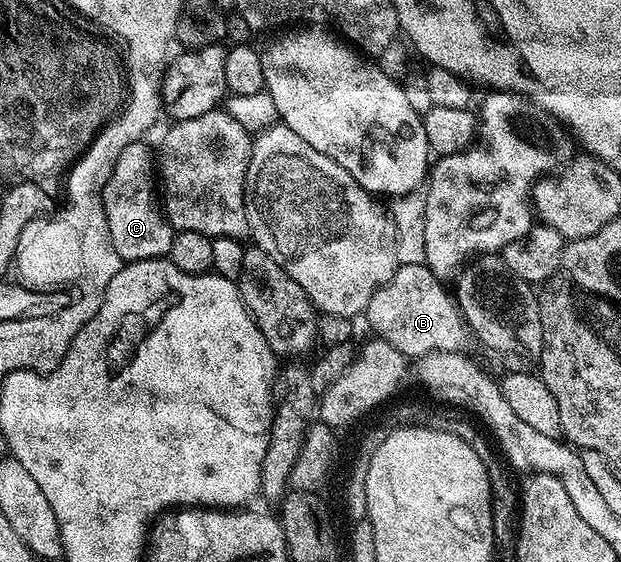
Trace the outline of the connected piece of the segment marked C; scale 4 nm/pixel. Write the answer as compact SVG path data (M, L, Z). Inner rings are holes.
M134 141L117 155L116 165L112 174L109 175L107 186L103 189L104 218L108 221L108 231L111 236L113 247L117 251L120 262L130 263L133 261L153 261L163 259L171 252L171 244L176 235L176 230L172 229L171 222L167 219L167 214L161 208L161 201L155 198L157 193L157 157L152 146Z

